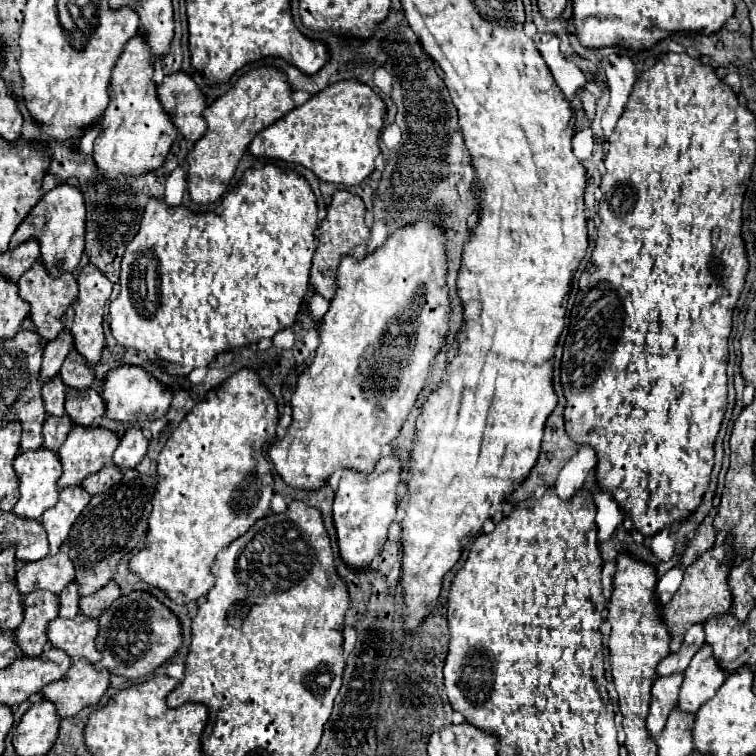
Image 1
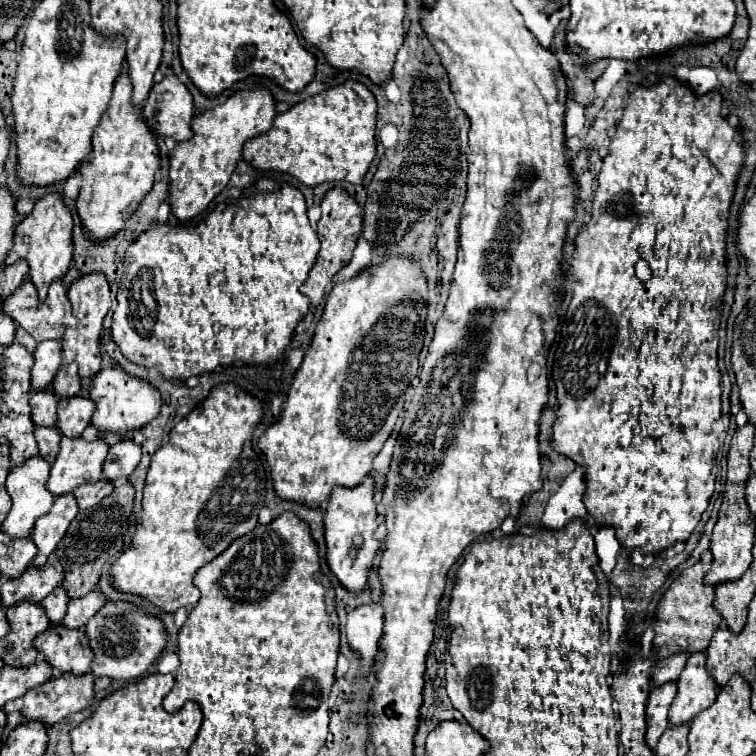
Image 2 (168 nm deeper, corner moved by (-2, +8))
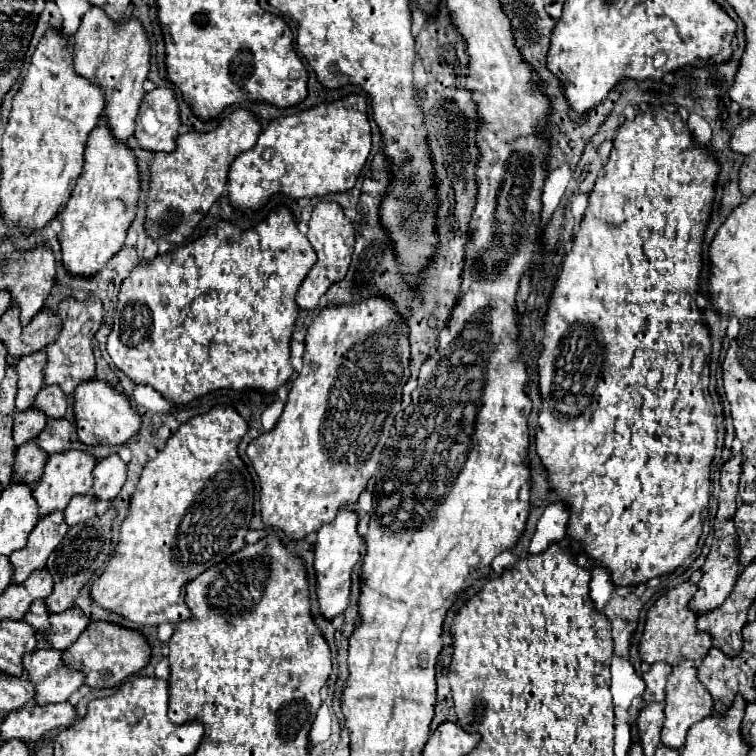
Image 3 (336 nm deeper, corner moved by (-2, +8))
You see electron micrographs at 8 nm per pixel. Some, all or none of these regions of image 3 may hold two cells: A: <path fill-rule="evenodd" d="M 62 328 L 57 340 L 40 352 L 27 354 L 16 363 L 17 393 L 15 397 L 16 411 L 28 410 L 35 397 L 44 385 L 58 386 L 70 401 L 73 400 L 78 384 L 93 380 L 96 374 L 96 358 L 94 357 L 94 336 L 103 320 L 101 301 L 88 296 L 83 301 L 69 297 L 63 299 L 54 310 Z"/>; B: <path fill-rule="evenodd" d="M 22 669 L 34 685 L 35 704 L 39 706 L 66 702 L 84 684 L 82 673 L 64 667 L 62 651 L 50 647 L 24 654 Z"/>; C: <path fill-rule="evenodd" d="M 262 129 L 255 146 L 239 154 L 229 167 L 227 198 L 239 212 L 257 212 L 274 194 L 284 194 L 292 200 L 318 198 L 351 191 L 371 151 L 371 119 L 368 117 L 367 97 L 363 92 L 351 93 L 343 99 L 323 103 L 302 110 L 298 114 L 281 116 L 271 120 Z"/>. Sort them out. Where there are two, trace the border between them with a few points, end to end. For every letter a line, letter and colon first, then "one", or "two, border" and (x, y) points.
A: two, border (44, 350), (45, 364), (42, 375), (44, 384)
B: one
C: one

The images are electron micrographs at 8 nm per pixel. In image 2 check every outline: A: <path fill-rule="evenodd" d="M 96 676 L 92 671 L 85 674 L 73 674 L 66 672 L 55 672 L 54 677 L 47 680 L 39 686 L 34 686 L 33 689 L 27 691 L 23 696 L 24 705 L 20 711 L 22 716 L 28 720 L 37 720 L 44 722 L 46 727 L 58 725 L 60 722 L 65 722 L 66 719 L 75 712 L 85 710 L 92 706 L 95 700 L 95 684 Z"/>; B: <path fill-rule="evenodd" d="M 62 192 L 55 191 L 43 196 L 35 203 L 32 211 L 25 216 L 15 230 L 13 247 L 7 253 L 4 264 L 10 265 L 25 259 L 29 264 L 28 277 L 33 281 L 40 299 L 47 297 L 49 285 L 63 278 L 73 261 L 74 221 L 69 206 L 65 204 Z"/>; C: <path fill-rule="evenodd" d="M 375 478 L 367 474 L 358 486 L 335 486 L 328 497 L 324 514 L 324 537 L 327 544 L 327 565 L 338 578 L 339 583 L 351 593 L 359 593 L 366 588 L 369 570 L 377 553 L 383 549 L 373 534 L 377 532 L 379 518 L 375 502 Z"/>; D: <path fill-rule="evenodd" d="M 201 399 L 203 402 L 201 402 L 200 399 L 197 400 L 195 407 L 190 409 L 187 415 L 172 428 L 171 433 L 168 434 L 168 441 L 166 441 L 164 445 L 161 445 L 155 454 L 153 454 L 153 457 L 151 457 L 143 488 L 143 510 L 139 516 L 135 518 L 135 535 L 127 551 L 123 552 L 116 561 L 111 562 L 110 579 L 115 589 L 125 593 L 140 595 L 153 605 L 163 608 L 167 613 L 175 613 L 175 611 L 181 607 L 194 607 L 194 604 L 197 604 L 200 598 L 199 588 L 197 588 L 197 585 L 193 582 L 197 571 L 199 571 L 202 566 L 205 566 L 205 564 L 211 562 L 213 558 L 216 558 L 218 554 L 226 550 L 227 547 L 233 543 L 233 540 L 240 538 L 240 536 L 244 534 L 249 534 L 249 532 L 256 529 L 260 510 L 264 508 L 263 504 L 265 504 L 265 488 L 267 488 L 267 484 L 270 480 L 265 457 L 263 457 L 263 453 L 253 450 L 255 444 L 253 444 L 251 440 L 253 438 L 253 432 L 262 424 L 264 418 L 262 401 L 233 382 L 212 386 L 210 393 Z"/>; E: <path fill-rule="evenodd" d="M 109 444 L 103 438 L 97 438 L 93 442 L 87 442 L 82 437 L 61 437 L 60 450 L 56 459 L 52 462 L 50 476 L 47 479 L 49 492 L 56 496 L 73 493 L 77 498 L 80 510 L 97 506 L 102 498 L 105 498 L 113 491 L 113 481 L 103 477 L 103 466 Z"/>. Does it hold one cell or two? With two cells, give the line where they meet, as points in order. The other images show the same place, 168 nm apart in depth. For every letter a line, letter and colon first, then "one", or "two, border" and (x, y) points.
A: one
B: one
C: one
D: one
E: two, border (103, 478), (96, 481), (83, 482), (71, 492)

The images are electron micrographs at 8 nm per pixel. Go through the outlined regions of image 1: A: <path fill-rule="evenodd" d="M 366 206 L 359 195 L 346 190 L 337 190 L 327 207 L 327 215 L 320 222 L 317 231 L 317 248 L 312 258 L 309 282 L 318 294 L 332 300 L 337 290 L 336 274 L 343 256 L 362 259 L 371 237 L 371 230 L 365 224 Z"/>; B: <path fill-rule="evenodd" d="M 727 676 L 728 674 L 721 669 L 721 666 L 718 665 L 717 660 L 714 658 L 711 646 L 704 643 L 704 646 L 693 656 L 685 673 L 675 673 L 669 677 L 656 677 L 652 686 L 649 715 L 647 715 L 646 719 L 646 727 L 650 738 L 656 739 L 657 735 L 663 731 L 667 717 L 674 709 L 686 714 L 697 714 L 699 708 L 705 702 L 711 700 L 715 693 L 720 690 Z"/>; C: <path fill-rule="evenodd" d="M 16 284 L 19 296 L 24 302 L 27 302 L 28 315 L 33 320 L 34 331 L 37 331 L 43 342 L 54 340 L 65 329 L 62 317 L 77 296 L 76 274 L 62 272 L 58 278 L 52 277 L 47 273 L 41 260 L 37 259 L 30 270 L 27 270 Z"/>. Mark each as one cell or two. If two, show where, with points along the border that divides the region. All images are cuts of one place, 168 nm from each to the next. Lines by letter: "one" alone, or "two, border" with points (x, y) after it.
A: one
B: two, border (683, 674), (677, 695), (676, 708)
C: one

